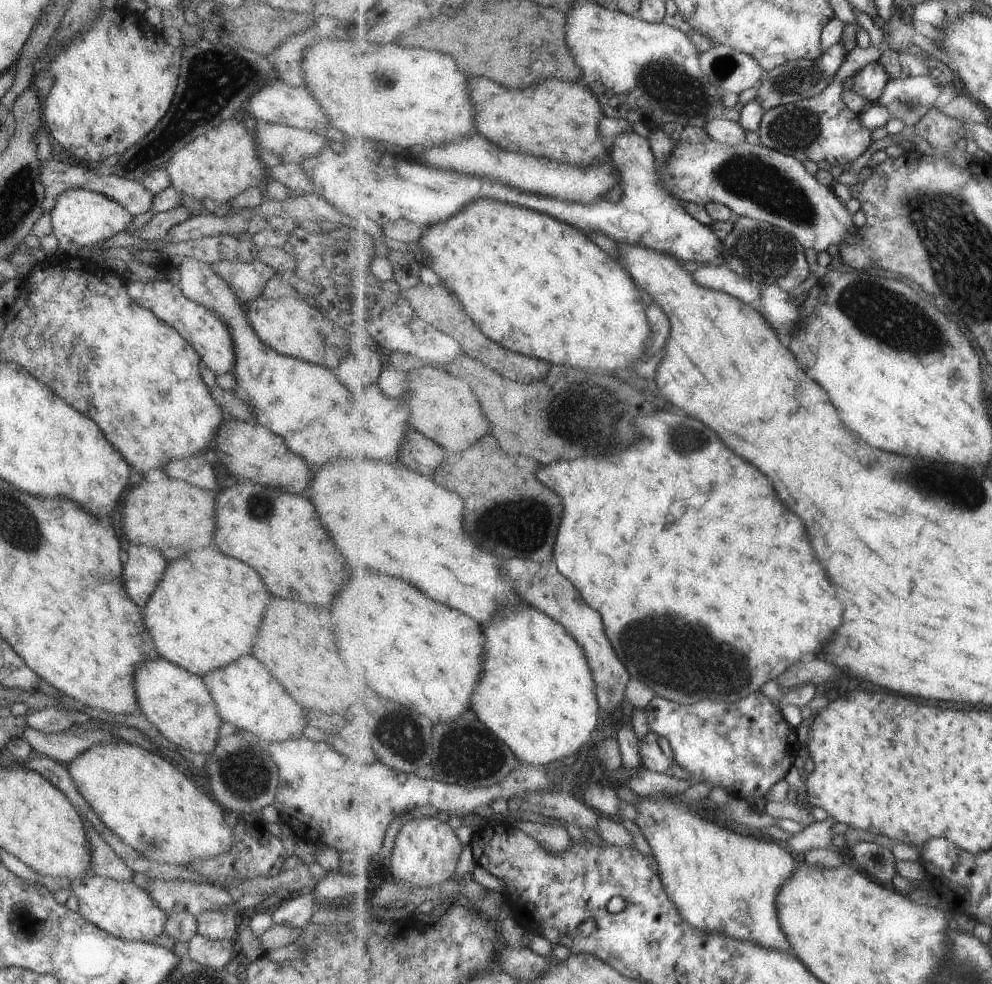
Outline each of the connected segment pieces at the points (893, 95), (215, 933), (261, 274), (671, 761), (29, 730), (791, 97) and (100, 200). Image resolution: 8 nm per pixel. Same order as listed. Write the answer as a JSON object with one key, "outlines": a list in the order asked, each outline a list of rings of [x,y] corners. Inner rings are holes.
{"outlines":[[[[930,75],[904,76],[892,79],[878,105],[886,106],[890,116],[914,127],[938,104],[942,85]]],[[[212,909],[200,911],[195,914],[197,932],[215,941],[235,940],[236,922],[234,919],[236,916],[234,910]]],[[[260,259],[249,263],[223,260],[213,262],[210,266],[228,282],[241,302],[246,304],[262,295],[264,285],[276,272]]],[[[652,730],[641,739],[641,742],[644,766],[654,772],[669,774],[670,768],[677,764],[672,742]]],[[[26,725],[22,736],[36,753],[53,758],[63,765],[74,761],[80,753],[90,747],[120,741],[120,738],[112,733],[100,730],[85,731],[77,726],[74,726],[72,730],[67,730],[65,733],[63,731],[45,733]]],[[[842,43],[832,45],[823,57],[810,60],[802,59],[799,61],[786,62],[774,70],[766,72],[762,80],[762,85],[758,92],[759,101],[764,108],[769,111],[780,105],[791,105],[799,100],[810,99],[817,93],[824,92],[833,81],[834,74],[839,69],[840,63],[846,60],[846,50]],[[834,72],[834,73],[833,73]]],[[[73,188],[60,193],[51,208],[52,233],[58,240],[58,255],[76,256],[78,251],[88,248],[96,242],[108,240],[115,234],[127,230],[134,218],[128,214],[118,201],[105,194],[90,189]]]]}

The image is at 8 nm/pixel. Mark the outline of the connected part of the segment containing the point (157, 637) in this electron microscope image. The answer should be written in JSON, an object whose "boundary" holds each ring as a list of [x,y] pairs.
{"boundary":[[[210,546],[185,551],[185,555],[178,559],[168,560],[163,577],[152,591],[142,613],[159,656],[189,670],[190,673],[204,676],[211,670],[234,662],[236,658],[240,658],[240,654],[250,652],[254,634],[258,634],[260,630],[268,600],[270,594],[256,570],[236,558],[226,556],[216,546]]]}

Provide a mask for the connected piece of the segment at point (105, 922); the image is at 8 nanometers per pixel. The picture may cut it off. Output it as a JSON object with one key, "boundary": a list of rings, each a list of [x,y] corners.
{"boundary":[[[92,873],[78,877],[71,882],[71,892],[79,902],[79,913],[86,919],[121,939],[142,942],[155,942],[155,938],[163,934],[164,923],[168,920],[168,915],[155,903],[155,900],[146,890],[136,886],[129,880],[117,881],[107,879]]]}

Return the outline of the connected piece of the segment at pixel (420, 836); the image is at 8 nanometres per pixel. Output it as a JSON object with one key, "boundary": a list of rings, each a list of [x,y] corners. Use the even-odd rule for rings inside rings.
{"boundary":[[[420,816],[403,825],[396,840],[390,843],[388,852],[391,857],[391,879],[411,885],[434,886],[456,877],[455,872],[458,872],[464,852],[464,842],[447,822],[434,816]]]}

